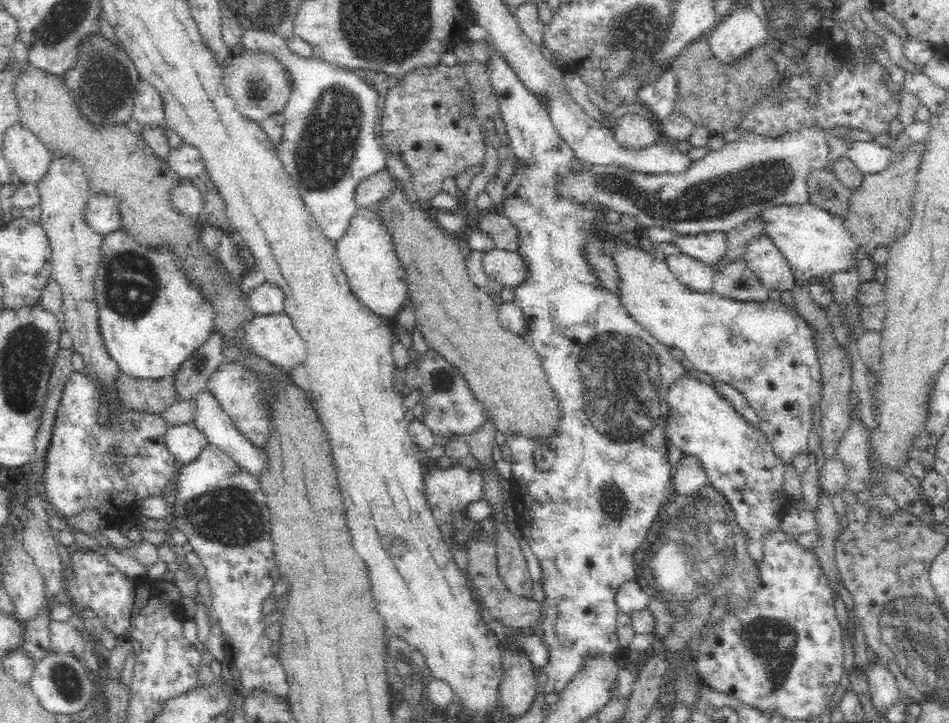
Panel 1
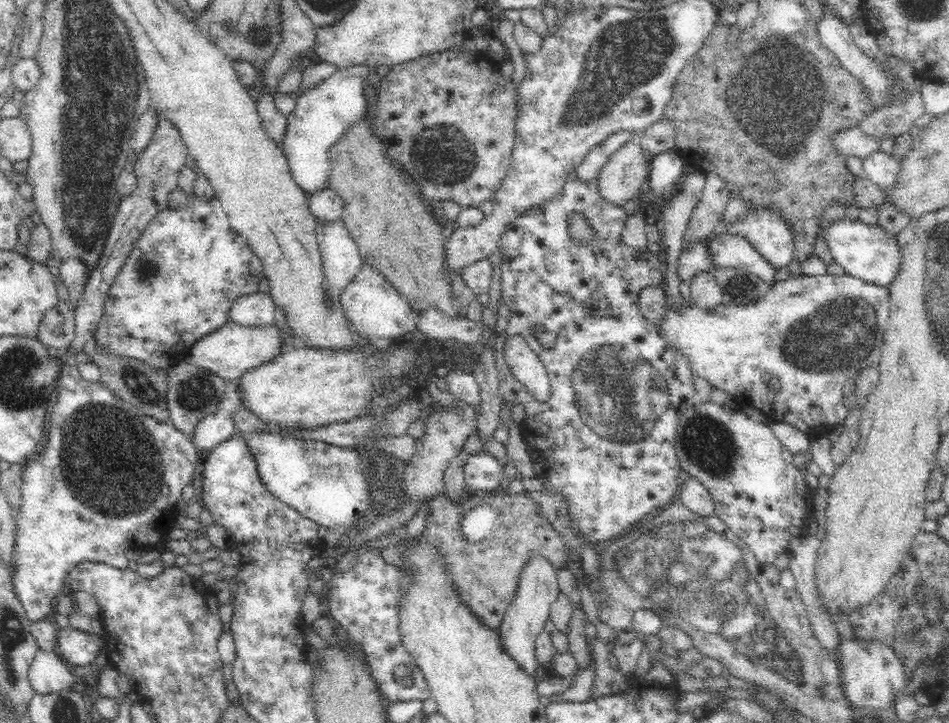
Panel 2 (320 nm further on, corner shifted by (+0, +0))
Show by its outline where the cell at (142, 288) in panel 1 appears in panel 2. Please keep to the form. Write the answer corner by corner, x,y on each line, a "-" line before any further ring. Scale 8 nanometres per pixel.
218,200
202,201
180,208
180,210
159,210
154,218
148,223
148,226
141,232
139,237
134,241
132,250
129,250
129,256
121,266
121,269
115,274
114,280
109,284
104,299
104,310
100,317
98,328
94,331
93,339
95,348
111,354
114,357
135,359
139,362
146,363
154,369
167,370
172,363
183,357
186,351
201,338
207,334
213,333
216,329
222,328
228,321
232,305
240,296
258,292
258,284
263,279
263,268
256,255
246,244
245,238
236,234
229,225
227,214
224,212
222,205

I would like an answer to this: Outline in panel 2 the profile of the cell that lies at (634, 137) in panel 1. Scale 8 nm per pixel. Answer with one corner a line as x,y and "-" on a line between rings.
638,140
626,141
619,146
614,154
611,154
610,160
599,172
598,185
604,198
612,201
616,205
622,206
623,202
634,199
639,193
650,176
651,157
648,152
638,145

